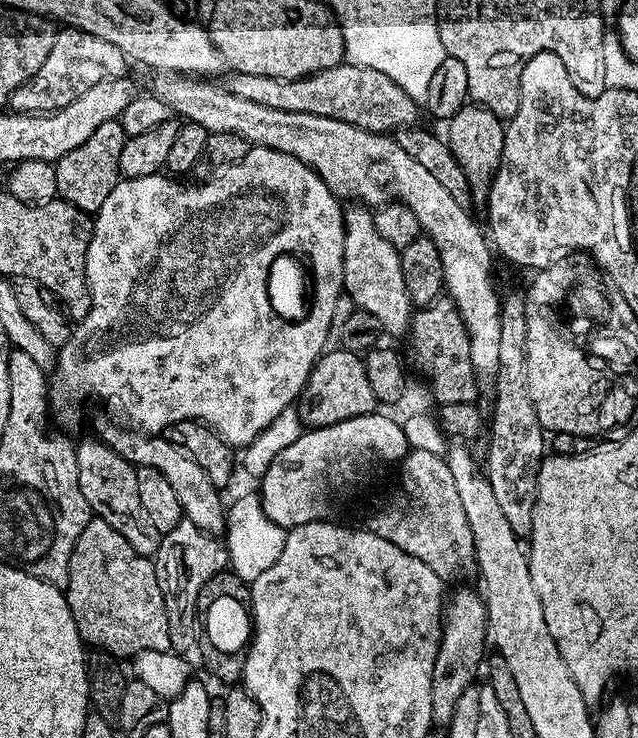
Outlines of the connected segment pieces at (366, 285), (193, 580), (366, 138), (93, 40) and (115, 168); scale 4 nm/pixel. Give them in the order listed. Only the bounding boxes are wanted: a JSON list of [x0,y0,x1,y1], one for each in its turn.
[[344,207,414,333],[154,519,229,654],[151,74,502,389],[11,27,125,114],[56,120,126,214]]

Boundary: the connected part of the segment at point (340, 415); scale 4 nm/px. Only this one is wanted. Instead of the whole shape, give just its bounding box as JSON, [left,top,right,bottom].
[298,347,378,429]

